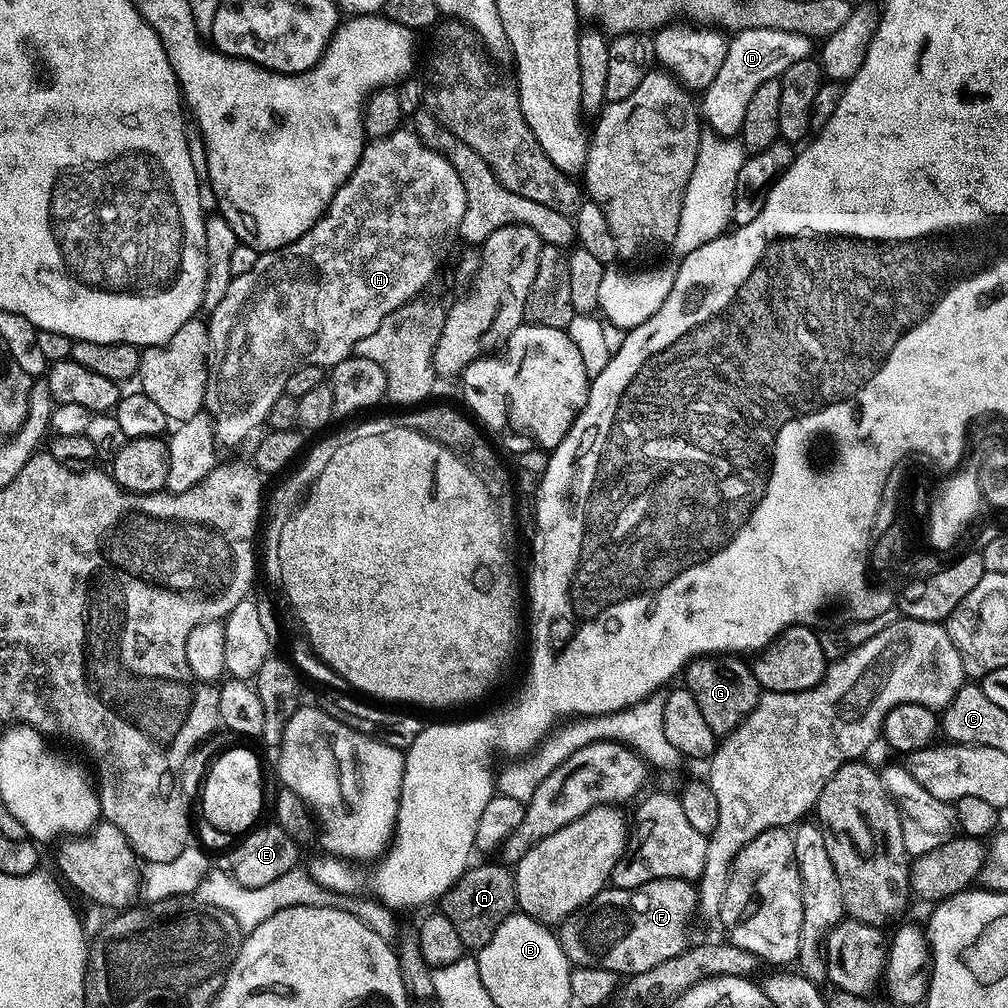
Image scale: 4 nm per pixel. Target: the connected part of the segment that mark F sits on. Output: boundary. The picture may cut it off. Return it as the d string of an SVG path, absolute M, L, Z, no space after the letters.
M662 878L641 888L605 886L590 902L560 921L560 945L568 963L575 967L636 976L654 970L666 958L674 958L689 947L688 927L697 912L698 888L691 880Z

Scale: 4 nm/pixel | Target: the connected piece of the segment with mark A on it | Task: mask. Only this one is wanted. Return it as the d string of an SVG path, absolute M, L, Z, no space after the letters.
M503 863L480 864L469 867L461 874L458 882L450 886L450 890L438 901L439 911L444 913L450 922L454 922L458 935L462 937L465 949L478 950L494 938L494 930L502 926L507 916L517 911L516 877L511 867Z

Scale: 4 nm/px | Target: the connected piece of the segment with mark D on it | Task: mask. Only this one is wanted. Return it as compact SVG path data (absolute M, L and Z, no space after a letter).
M755 28L735 33L728 41L726 58L714 82L702 93L702 114L706 124L717 136L739 137L742 118L746 118L746 106L750 97L762 82L777 79L794 62L809 59L814 52L814 40L811 36L790 34L786 30Z

